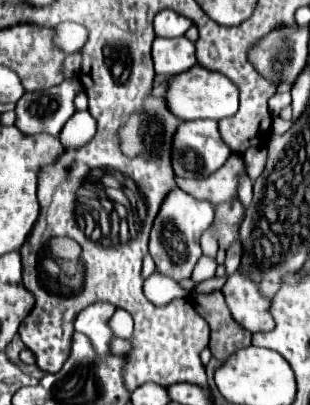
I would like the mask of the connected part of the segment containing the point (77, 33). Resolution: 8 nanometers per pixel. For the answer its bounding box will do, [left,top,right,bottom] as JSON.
[55,22,87,54]

